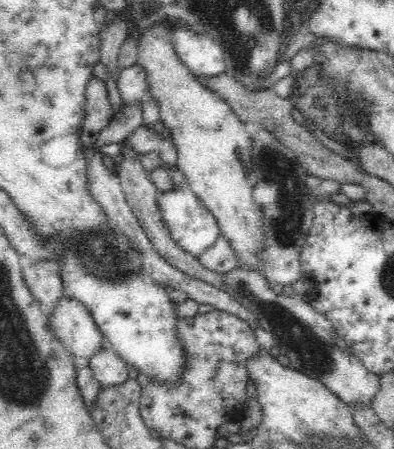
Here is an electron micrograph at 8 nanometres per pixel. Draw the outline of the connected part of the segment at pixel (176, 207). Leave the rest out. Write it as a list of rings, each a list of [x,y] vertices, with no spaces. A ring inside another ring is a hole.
[[[172,167],[169,180],[173,181],[173,188],[167,192],[161,191],[157,196],[157,207],[164,222],[167,224],[174,242],[183,248],[189,255],[199,258],[220,235],[219,226],[215,216],[205,207],[201,199],[189,188],[185,182],[184,174],[176,167]]]

